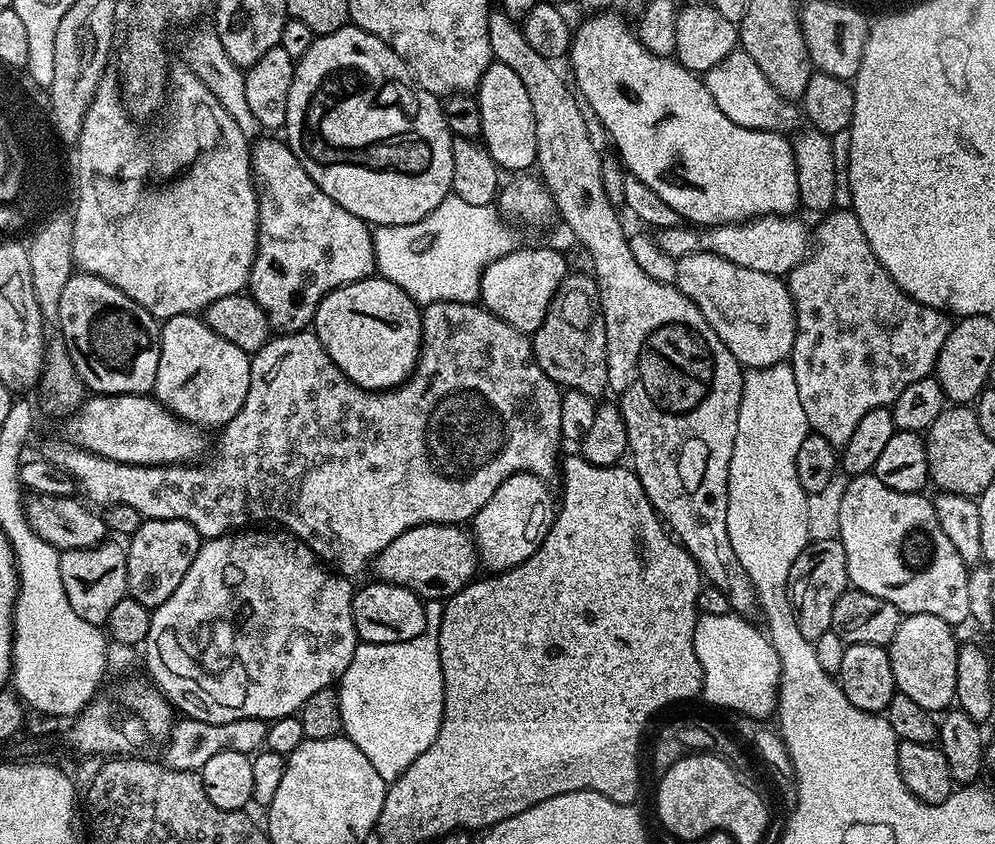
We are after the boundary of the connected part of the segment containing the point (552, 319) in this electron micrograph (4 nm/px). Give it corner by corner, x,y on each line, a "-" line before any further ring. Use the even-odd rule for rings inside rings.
573,271
558,286
542,326
531,333
532,353
545,374
561,389
600,396
608,388
606,326
595,275
-
588,275
588,276
587,276

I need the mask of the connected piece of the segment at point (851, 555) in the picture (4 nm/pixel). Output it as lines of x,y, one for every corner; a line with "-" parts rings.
875,474
854,476
847,482
849,483
848,489
841,494
840,505
836,508
836,524
840,527
838,539
842,542
842,550
846,550
846,570
848,571
849,585
853,589
866,594
874,594
874,598
886,598
886,602
890,602
901,614
910,616
914,614
934,614
953,626
959,626
963,620
967,621
970,617
970,593
966,591
966,586
968,585
970,568
969,565
962,562
962,558
958,558
958,550
954,550
954,545
951,544
950,538
946,538
942,526
938,526
938,514
934,510
932,500
924,494
890,490
886,486
882,486
882,482
878,482

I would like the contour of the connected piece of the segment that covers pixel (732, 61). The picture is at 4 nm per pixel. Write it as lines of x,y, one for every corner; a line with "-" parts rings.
741,48
731,52
718,66
712,67
702,79
722,114
735,125
786,134
800,122
799,107
774,90
762,70
758,69
758,64

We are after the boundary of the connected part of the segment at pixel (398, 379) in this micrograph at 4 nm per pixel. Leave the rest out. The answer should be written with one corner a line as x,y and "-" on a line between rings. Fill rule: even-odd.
373,274
326,294
316,311
314,331
326,354
352,384
383,392
404,383
416,368
422,338
421,311
421,305
415,304
402,286

